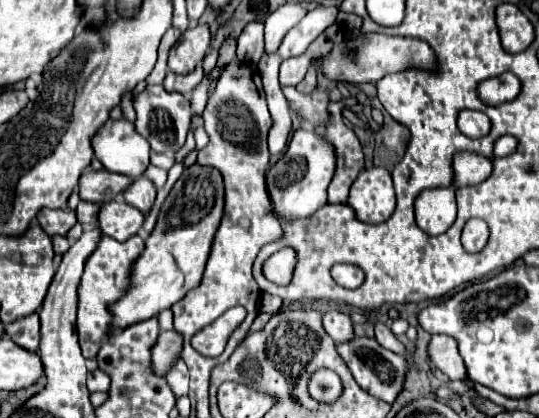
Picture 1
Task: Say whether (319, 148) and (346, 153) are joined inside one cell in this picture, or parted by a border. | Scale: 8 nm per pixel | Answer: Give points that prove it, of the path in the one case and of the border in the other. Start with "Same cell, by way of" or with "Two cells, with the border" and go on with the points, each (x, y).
Two cells, with the border (323, 132), (337, 151), (336, 170), (328, 187), (328, 203)

